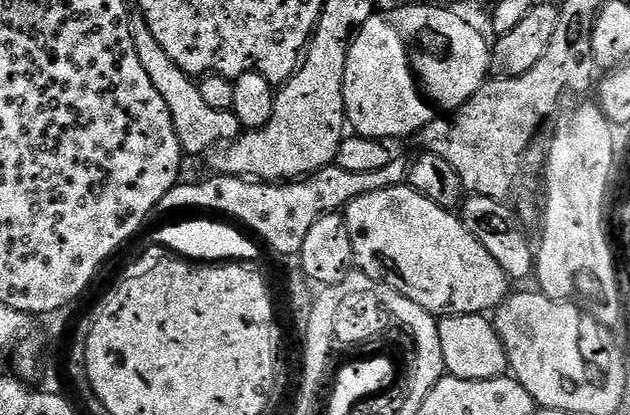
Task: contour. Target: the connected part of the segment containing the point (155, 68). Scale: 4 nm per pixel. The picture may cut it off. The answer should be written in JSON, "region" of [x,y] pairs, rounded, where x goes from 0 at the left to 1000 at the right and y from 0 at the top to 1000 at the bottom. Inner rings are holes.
{"region":[[[222,39],[213,41],[208,60],[211,67],[211,94],[214,96],[214,125],[221,125],[221,154],[227,154],[240,202],[246,202],[246,222],[252,222],[252,231],[259,231],[259,241],[265,241],[268,267],[271,270],[271,289],[278,299],[278,328],[284,328],[284,347],[289,364],[295,373],[319,369],[324,373],[340,357],[349,357],[381,333],[386,320],[383,292],[373,282],[368,265],[335,260],[322,243],[322,229],[316,222],[313,198],[302,181],[294,178],[290,164],[284,164],[284,154],[278,154],[278,145],[271,145],[271,135],[265,135],[265,125],[259,125],[259,106],[252,106],[252,96],[246,96],[246,87],[240,87],[230,46]]]}

